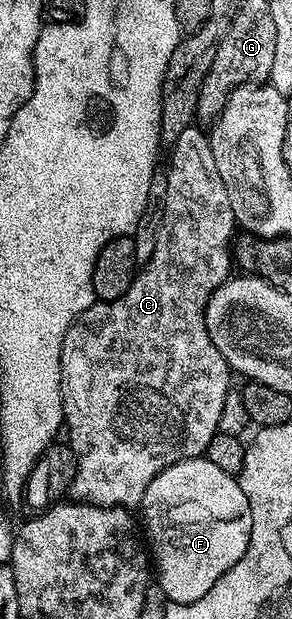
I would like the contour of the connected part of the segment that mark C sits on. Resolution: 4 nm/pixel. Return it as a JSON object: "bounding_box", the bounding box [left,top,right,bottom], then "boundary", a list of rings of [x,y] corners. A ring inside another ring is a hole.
{"bounding_box":[60,126,238,509],"boundary":[[[193,126],[182,130],[182,134],[178,134],[178,138],[170,146],[172,157],[168,160],[168,168],[166,167],[168,178],[166,202],[158,230],[158,246],[154,250],[154,254],[148,259],[147,264],[137,271],[136,280],[130,286],[130,290],[126,290],[126,294],[122,294],[122,298],[92,303],[72,321],[72,325],[68,327],[64,335],[62,354],[60,355],[60,381],[62,382],[66,436],[68,432],[69,445],[67,444],[67,447],[70,449],[71,459],[74,461],[74,471],[70,476],[71,499],[81,504],[135,509],[146,494],[146,486],[150,486],[150,482],[159,472],[183,460],[195,460],[203,457],[210,446],[210,438],[214,438],[216,433],[220,431],[222,406],[226,402],[226,394],[233,387],[234,373],[229,368],[226,358],[222,358],[222,354],[218,354],[218,346],[214,346],[214,342],[210,340],[210,334],[206,330],[206,322],[204,321],[204,307],[208,305],[212,291],[226,283],[233,275],[234,252],[232,247],[234,233],[237,231],[238,225],[232,213],[230,198],[226,198],[226,186],[222,186],[222,174],[218,174],[218,166],[214,162],[214,154],[208,136],[205,129],[203,132],[199,127]]]}

